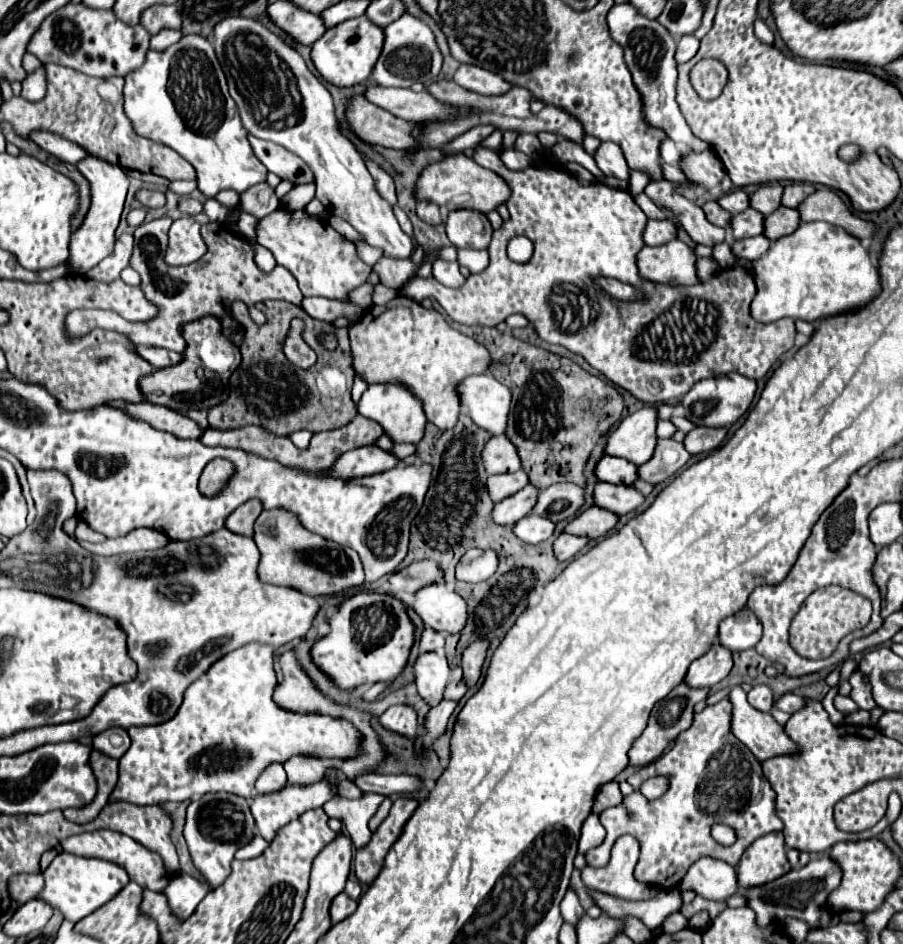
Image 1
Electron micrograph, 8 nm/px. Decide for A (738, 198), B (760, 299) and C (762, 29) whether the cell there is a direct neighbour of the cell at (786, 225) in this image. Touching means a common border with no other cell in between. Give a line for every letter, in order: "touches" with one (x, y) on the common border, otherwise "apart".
A: apart
B: touches (786, 234)
C: apart

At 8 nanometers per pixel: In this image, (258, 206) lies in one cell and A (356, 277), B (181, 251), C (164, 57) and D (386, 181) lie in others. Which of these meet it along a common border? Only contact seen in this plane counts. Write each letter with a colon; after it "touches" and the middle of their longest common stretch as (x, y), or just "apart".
A: touches (269, 213)
B: apart
C: touches (252, 186)
D: apart

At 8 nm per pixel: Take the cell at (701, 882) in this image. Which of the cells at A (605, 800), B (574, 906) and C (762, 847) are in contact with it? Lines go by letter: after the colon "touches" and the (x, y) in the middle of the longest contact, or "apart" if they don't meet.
A: apart
B: apart
C: touches (736, 878)

